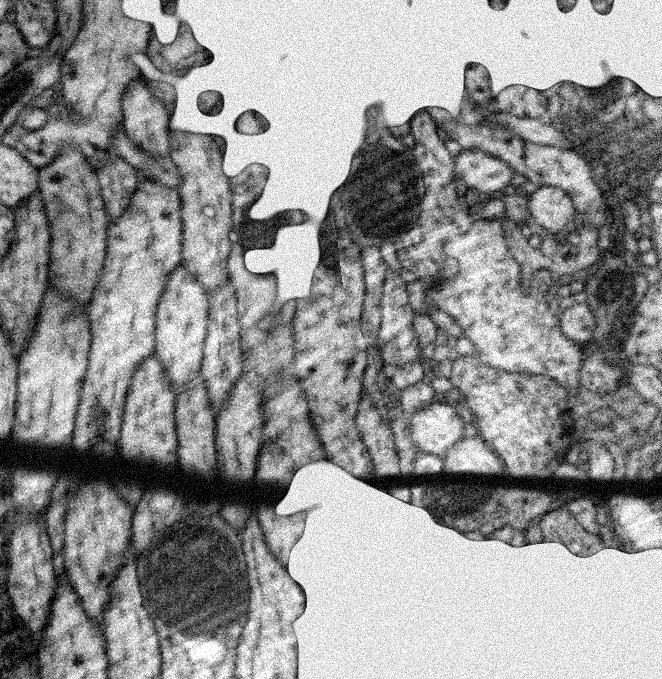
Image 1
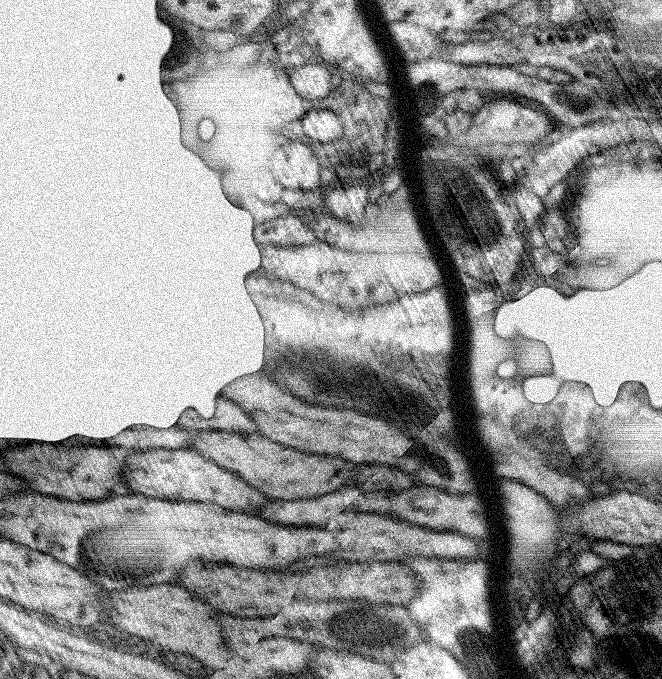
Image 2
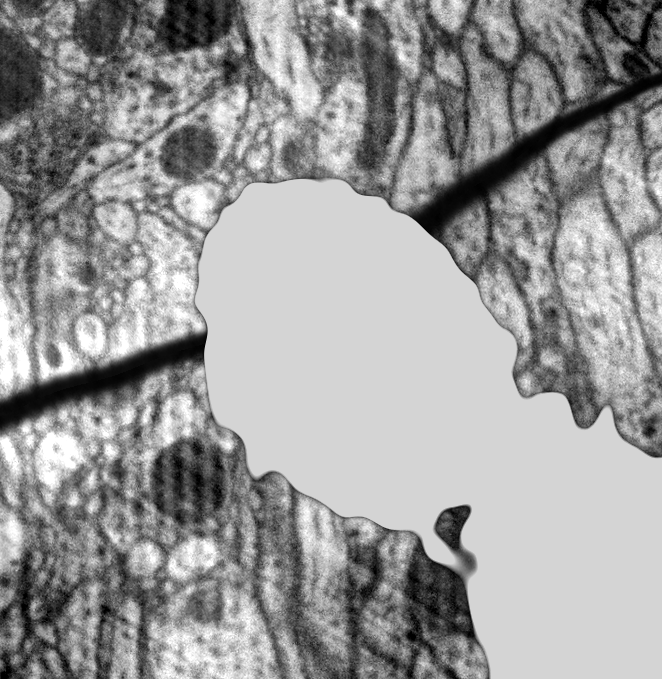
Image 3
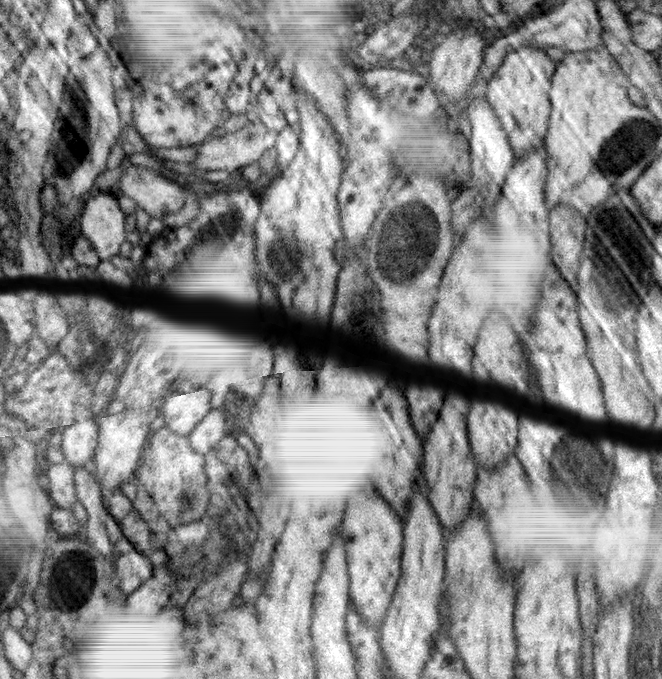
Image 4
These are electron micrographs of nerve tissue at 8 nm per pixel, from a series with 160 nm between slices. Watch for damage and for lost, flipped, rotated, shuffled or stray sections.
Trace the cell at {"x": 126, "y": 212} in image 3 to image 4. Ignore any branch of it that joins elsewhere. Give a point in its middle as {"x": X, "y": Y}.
{"x": 103, "y": 224}

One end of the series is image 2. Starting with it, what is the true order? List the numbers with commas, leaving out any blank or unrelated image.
2, 4, 1, 3

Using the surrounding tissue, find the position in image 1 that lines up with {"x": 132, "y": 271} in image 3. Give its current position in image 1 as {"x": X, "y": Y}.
{"x": 533, "y": 257}

